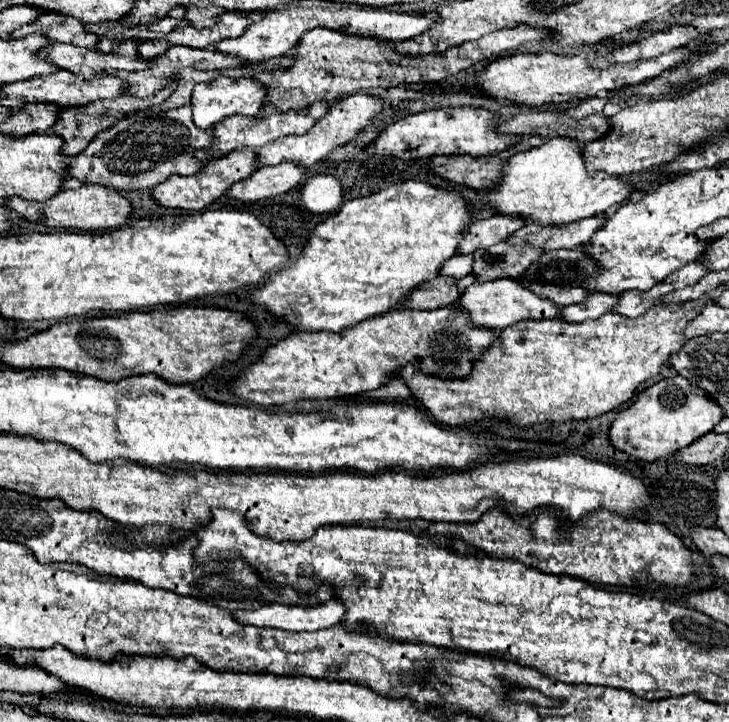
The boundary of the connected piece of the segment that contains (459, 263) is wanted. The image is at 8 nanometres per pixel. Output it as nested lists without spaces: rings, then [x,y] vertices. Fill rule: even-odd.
[[[461,254],[461,256],[453,256],[449,258],[441,270],[439,276],[451,276],[451,278],[463,278],[471,272],[471,256],[469,254]]]

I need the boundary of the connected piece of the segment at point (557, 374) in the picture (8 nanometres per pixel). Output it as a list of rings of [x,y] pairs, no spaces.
[[[699,298],[697,302],[695,300],[689,300],[685,304],[669,304],[669,306],[653,306],[651,310],[647,310],[643,316],[639,318],[625,318],[621,314],[613,314],[613,312],[607,312],[603,314],[601,318],[595,318],[595,320],[587,320],[587,322],[581,322],[581,324],[571,324],[567,326],[565,322],[559,322],[557,318],[555,320],[525,320],[525,322],[517,322],[513,326],[507,326],[501,334],[499,334],[499,340],[497,342],[491,342],[491,346],[487,346],[487,350],[473,362],[473,370],[467,374],[467,376],[461,376],[461,378],[449,378],[449,376],[437,376],[437,374],[423,374],[419,368],[407,364],[399,370],[395,370],[395,378],[401,378],[407,388],[411,390],[411,396],[421,404],[425,406],[431,416],[443,424],[443,426],[451,426],[451,428],[463,428],[463,426],[471,426],[475,422],[479,422],[479,412],[481,412],[481,418],[485,420],[491,420],[491,418],[497,418],[497,420],[507,420],[509,424],[515,424],[515,426],[529,426],[529,424],[541,424],[541,422],[559,422],[559,424],[565,424],[565,422],[571,422],[571,420],[585,420],[585,418],[595,418],[595,416],[601,416],[621,404],[625,404],[627,400],[633,398],[635,390],[645,384],[649,378],[657,376],[661,364],[665,364],[669,360],[669,356],[679,350],[685,342],[683,338],[683,326],[701,312],[701,308],[707,304],[707,298]]]

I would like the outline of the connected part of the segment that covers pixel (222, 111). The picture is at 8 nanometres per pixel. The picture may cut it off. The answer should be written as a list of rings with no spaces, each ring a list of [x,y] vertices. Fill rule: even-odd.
[[[219,76],[213,82],[207,84],[197,84],[193,90],[191,98],[191,108],[193,108],[193,122],[201,130],[209,130],[215,122],[221,122],[227,116],[241,114],[241,116],[257,116],[261,112],[263,102],[265,102],[267,90],[253,78],[227,78]]]

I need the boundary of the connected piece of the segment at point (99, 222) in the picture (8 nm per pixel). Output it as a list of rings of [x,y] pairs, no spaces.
[[[83,184],[77,190],[61,190],[47,202],[27,202],[23,198],[5,198],[3,206],[17,212],[21,218],[29,222],[39,222],[49,228],[71,228],[71,230],[85,230],[85,232],[105,232],[115,230],[127,224],[131,214],[131,204],[115,190],[107,190],[103,186]]]

